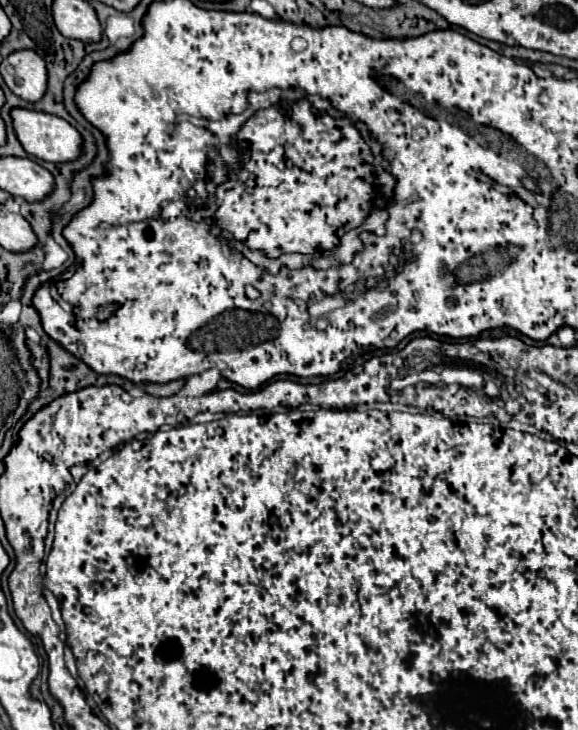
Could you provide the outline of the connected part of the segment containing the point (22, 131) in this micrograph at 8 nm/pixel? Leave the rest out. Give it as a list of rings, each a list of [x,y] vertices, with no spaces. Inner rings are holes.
[[[13,108],[11,116],[13,116],[13,126],[15,126],[19,142],[23,144],[23,148],[29,154],[37,156],[39,160],[63,164],[63,162],[73,162],[83,154],[83,136],[67,120],[53,116],[53,114],[35,112],[35,110],[21,110],[21,108]]]

